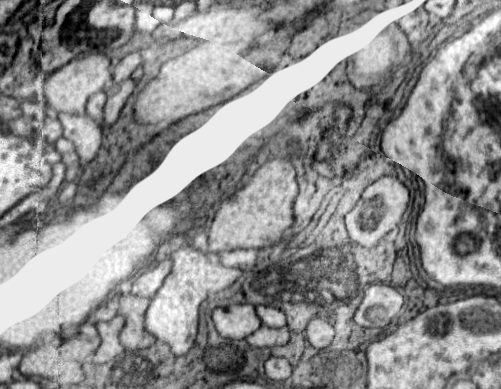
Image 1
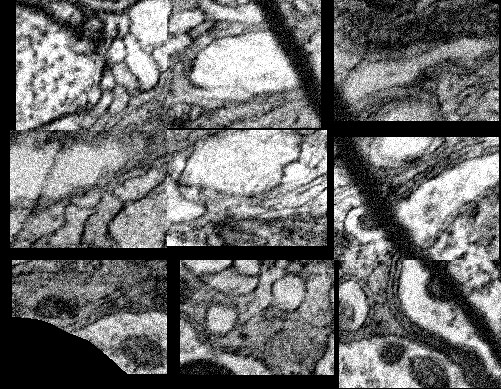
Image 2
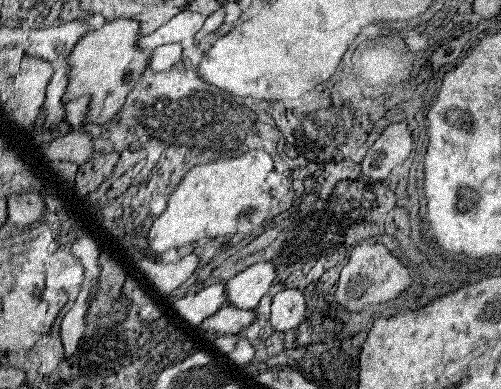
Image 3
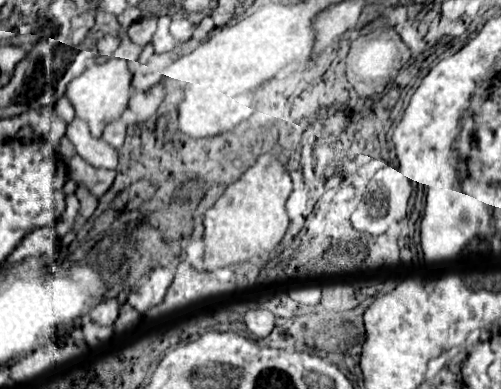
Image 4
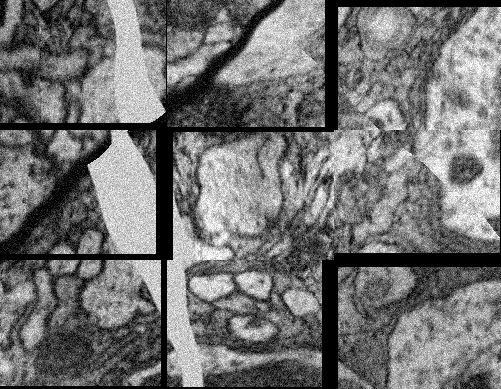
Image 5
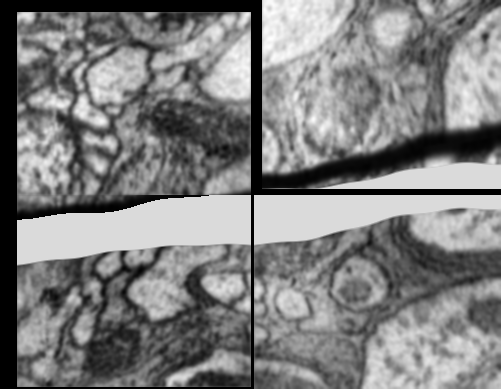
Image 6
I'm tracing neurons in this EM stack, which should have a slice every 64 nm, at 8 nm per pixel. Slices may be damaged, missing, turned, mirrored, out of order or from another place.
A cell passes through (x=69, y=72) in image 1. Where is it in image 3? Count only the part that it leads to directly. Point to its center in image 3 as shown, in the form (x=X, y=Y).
(x=106, y=60)

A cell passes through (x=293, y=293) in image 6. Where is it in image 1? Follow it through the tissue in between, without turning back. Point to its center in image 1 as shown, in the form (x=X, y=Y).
(x=321, y=334)

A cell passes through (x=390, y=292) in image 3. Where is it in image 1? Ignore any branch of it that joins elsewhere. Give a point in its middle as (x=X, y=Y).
(x=381, y=305)

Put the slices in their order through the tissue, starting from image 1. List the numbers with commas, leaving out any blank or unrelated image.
1, 2, 4, 6, 5, 3

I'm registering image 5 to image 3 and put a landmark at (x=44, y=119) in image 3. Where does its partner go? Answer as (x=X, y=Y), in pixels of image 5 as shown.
(x=64, y=139)

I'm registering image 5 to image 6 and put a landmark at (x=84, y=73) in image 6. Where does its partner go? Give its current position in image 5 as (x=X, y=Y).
(x=66, y=102)

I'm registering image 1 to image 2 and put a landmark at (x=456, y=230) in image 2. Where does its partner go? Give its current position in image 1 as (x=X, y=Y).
(x=465, y=114)

